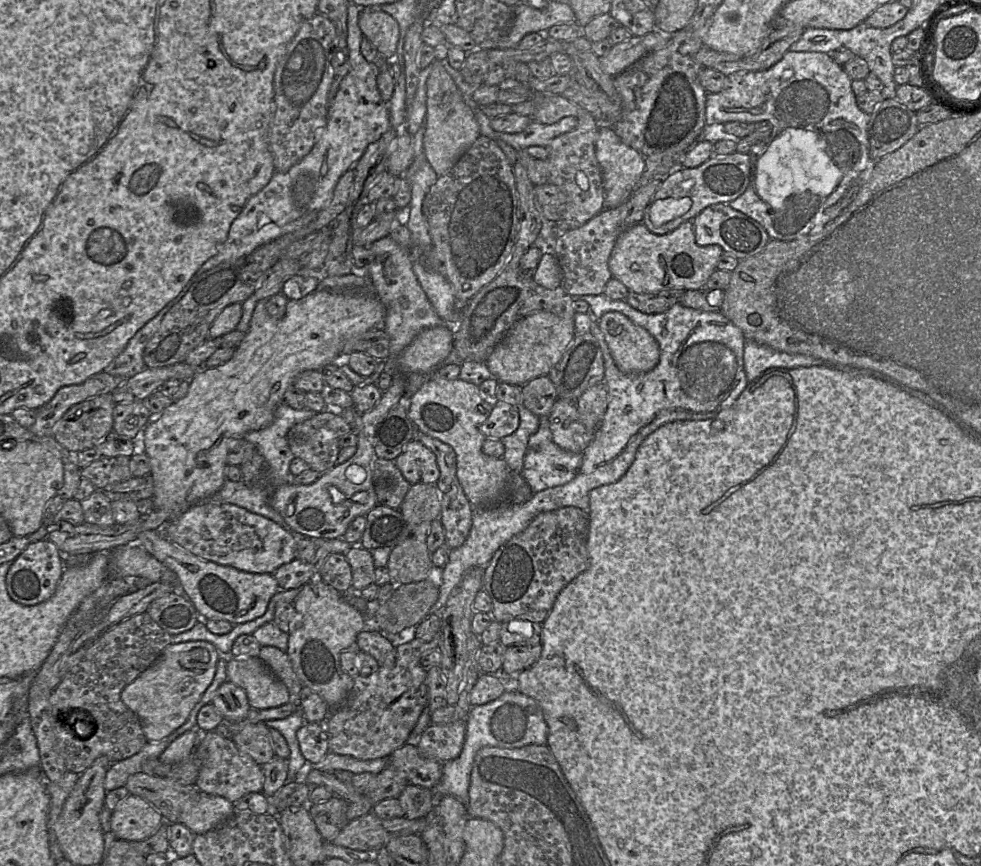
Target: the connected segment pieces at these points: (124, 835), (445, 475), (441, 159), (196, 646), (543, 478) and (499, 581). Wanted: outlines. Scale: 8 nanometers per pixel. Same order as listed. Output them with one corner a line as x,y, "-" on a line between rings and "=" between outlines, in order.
128,794
111,811
111,833
117,840
143,841
153,836
166,822
144,799
=
417,429
414,439
421,442
436,455
437,464
440,470
440,477
436,485
441,491
442,508
440,518
445,530
446,546
450,550
460,547
465,542
470,533
473,522
474,507
468,500
457,477
457,458
455,451
450,445
445,444
429,435
426,435
=
436,65
426,82
426,119
423,148
426,160
440,177
446,175
481,135
477,120
465,104
454,80
442,65
=
207,641
171,643
149,668
123,689
121,699
139,718
147,741
160,741
185,723
192,709
213,681
219,657
217,648
=
539,417
539,429
527,445
522,475
533,493
573,480
583,462
583,453
567,452
553,441
547,417
=
566,506
538,514
523,531
502,545
485,568
483,580
483,590
490,595
493,602
493,620
507,623
516,618
543,624
561,590
589,566
589,527
587,511

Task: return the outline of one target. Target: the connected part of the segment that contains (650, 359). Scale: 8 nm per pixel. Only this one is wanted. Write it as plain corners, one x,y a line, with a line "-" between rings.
607,312
598,320
617,368
627,375
652,370
659,362
656,339
620,312

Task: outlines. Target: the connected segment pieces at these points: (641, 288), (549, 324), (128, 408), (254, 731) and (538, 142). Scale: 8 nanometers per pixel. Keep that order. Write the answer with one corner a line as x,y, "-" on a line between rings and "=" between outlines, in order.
685,221
675,230
659,235
651,232
643,222
625,229
617,238
608,261
612,277
635,293
653,293
663,289
697,290
705,287
709,277
717,269
723,249
719,245
699,246
695,241
694,224
=
547,311
536,312
519,320
505,334
489,355
486,364
498,382
522,387
532,379
548,375
575,336
574,321
562,319
=
144,401
117,403
113,410
113,431
131,440
140,440
150,420
151,414
=
263,722
246,723
230,739
242,753
251,757
260,766
275,756
269,730
=
574,116
564,117
554,124
542,124
531,119
529,125
519,133
500,133
499,138
511,145
516,151
529,146
548,147
555,137
576,128
578,119

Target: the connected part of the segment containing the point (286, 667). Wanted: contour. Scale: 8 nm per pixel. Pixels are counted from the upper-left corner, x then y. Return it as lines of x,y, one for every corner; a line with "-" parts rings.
262,646
258,658
286,686
291,696
299,696
303,686
294,672
286,652
273,646

